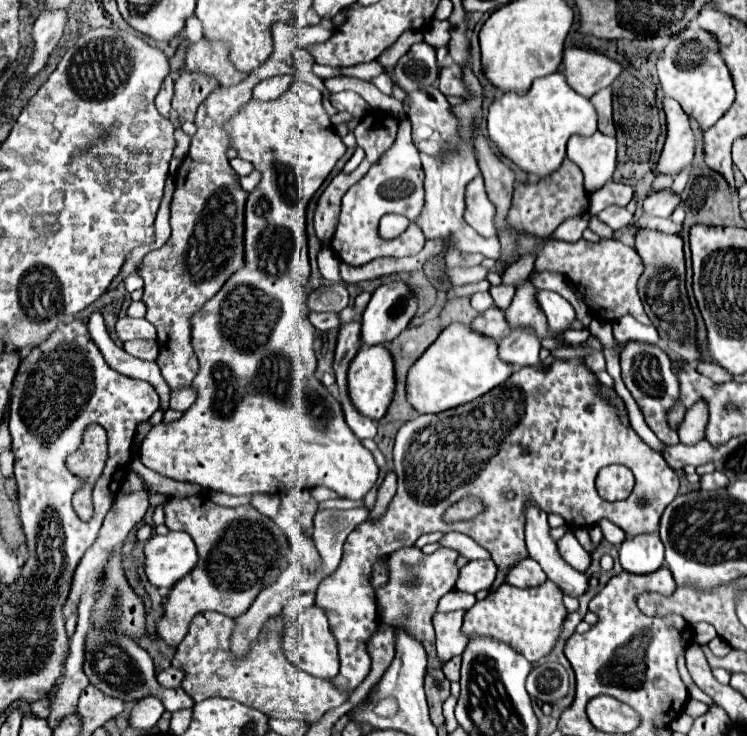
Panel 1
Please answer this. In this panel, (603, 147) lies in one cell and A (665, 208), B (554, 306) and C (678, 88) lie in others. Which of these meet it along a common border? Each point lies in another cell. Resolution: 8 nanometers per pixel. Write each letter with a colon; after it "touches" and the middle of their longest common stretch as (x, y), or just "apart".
A: apart
B: apart
C: apart

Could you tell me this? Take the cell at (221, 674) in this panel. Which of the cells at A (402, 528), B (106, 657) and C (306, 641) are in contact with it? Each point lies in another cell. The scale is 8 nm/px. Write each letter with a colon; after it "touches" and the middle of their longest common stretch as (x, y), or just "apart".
A: touches (340, 687)
B: touches (187, 694)
C: touches (294, 663)

